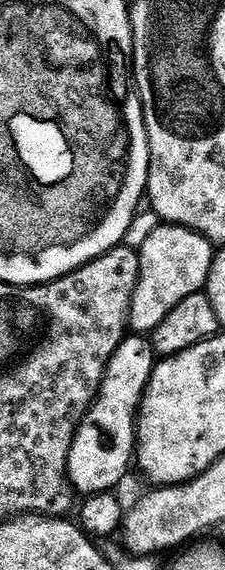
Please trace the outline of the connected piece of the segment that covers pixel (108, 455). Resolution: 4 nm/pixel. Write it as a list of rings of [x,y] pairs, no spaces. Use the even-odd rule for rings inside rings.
[[[146,337],[123,338],[116,353],[110,357],[97,396],[75,430],[66,461],[69,486],[74,486],[82,497],[113,492],[114,486],[125,477],[126,469],[131,467],[136,451],[138,406],[142,404],[155,362],[154,349]]]

